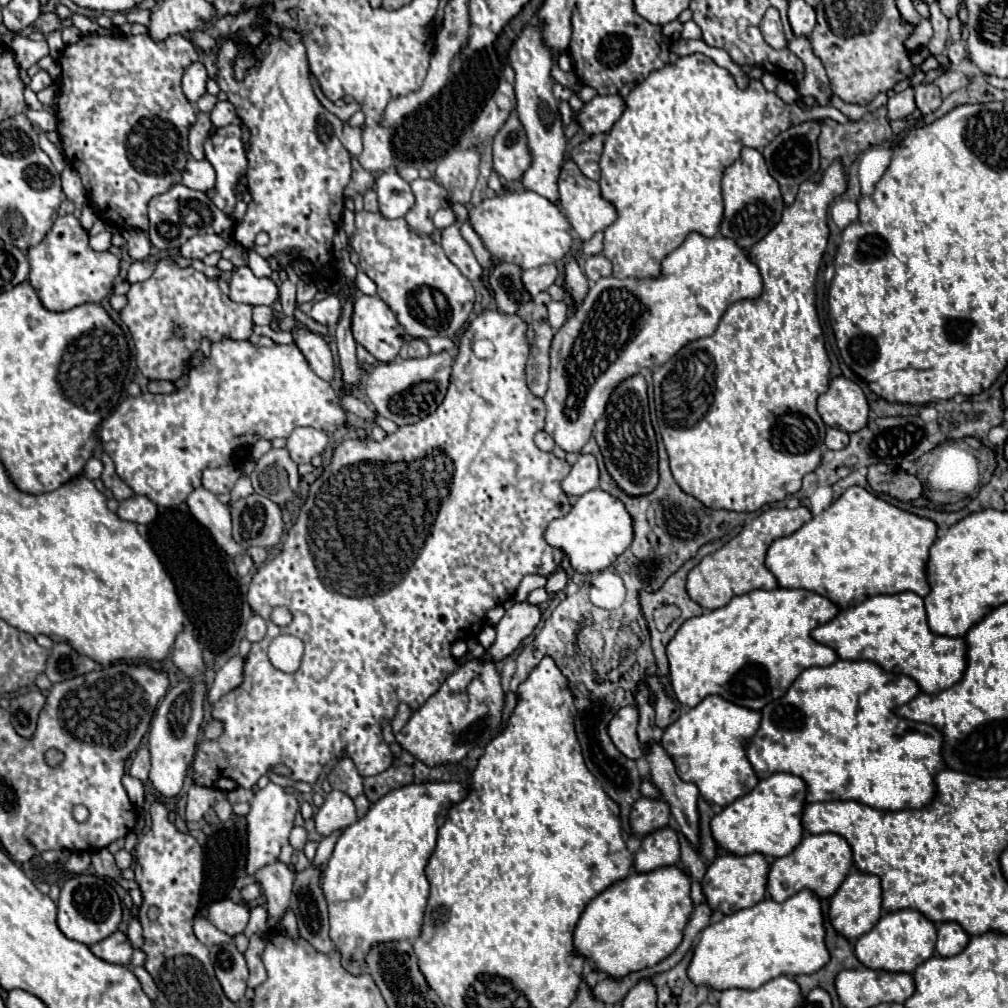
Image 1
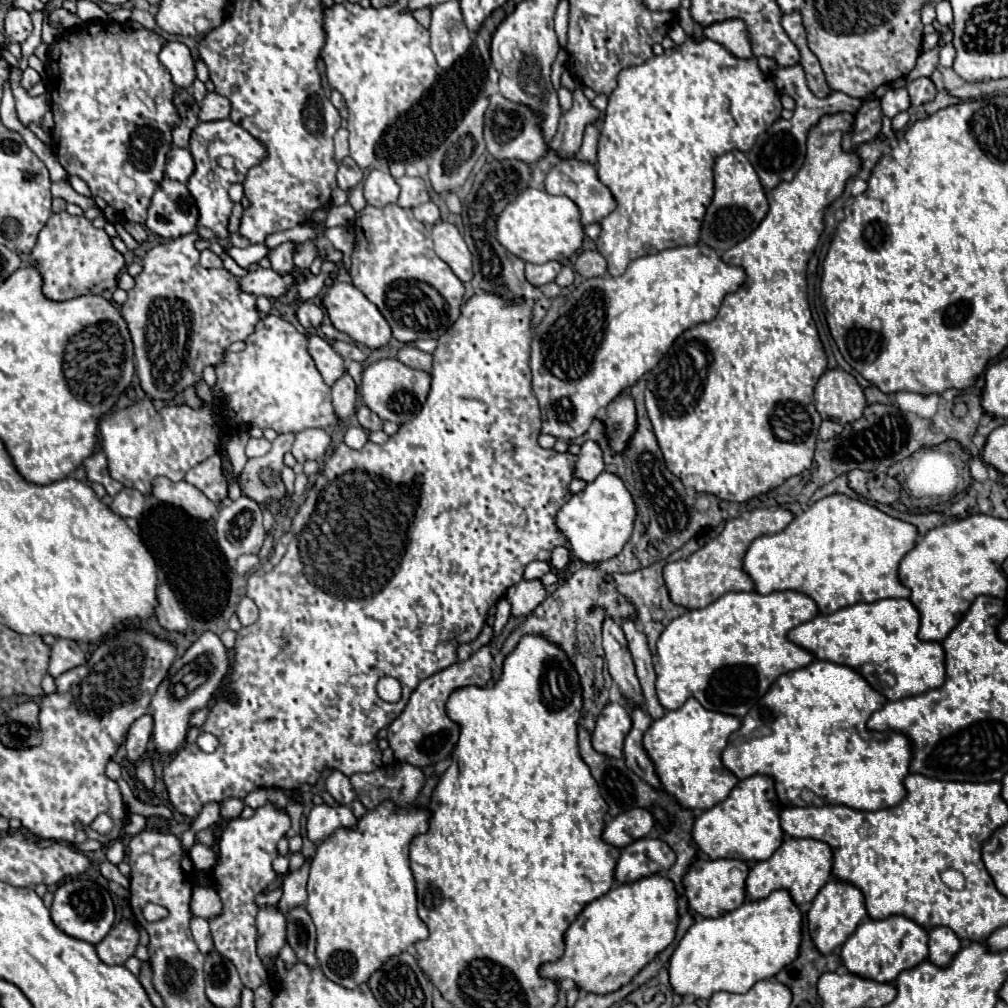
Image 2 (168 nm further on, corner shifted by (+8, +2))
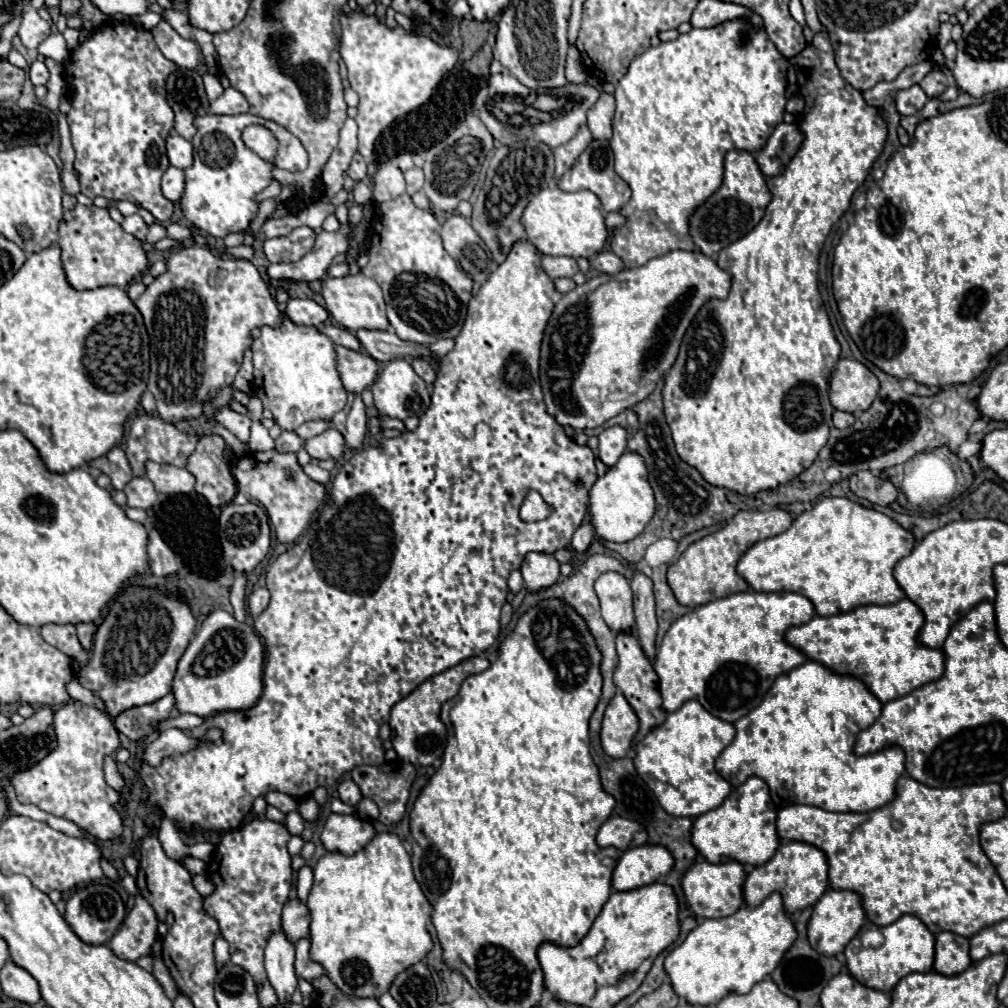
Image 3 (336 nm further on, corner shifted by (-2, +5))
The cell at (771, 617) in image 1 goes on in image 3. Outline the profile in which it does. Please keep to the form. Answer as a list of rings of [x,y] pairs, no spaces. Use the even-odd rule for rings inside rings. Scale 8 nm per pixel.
[[[744,591],[732,593],[728,597],[710,601],[706,605],[696,607],[694,611],[686,613],[684,617],[676,619],[668,629],[654,661],[654,671],[658,673],[658,687],[662,693],[662,707],[672,713],[680,709],[684,701],[696,699],[702,703],[706,711],[724,719],[724,721],[738,721],[744,713],[750,713],[760,705],[764,693],[772,687],[772,681],[780,673],[788,673],[794,667],[808,661],[808,657],[792,647],[786,641],[786,631],[794,625],[808,623],[816,615],[816,609],[808,597],[802,593],[758,593],[758,591]]]

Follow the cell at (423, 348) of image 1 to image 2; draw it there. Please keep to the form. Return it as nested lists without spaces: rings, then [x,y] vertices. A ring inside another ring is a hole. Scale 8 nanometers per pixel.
[[[406,344],[400,352],[398,352],[398,360],[402,364],[406,364],[408,368],[414,368],[414,370],[424,370],[424,372],[430,372],[432,370],[432,356],[426,354],[426,352],[420,352],[416,346],[412,344]]]

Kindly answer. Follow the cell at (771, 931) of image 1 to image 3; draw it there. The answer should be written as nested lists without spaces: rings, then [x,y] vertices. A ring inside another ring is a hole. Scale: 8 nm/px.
[[[772,893],[762,905],[758,907],[740,907],[738,913],[722,919],[704,919],[696,929],[690,931],[686,941],[678,945],[664,961],[664,969],[670,975],[672,987],[678,997],[684,997],[690,1005],[714,1005],[728,993],[748,993],[756,983],[766,979],[772,969],[784,957],[784,949],[796,941],[796,927],[794,921],[788,917],[780,893]]]

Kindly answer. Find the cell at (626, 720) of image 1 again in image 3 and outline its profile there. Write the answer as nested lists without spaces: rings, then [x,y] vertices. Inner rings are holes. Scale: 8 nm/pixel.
[[[618,691],[608,703],[604,713],[602,731],[600,731],[602,749],[610,757],[616,759],[626,757],[636,733],[638,733],[638,717],[630,707],[630,703],[626,701],[626,697]]]

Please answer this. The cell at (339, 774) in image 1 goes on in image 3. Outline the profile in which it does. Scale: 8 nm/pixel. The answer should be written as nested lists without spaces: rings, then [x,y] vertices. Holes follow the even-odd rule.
[[[344,779],[338,787],[338,793],[340,793],[340,799],[352,807],[358,805],[358,801],[362,799],[362,793],[360,793],[360,787],[352,781],[352,779]]]

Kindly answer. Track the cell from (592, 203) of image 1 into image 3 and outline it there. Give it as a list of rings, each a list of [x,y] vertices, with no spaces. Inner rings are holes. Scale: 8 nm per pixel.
[[[594,139],[588,149],[576,159],[576,163],[572,165],[572,169],[568,169],[568,173],[564,173],[564,177],[558,181],[558,187],[562,191],[592,191],[598,195],[600,203],[602,203],[602,211],[610,213],[610,211],[620,211],[622,205],[626,205],[630,201],[630,189],[628,183],[624,179],[620,179],[614,171],[614,155],[612,149],[608,145],[608,141],[598,141]]]

